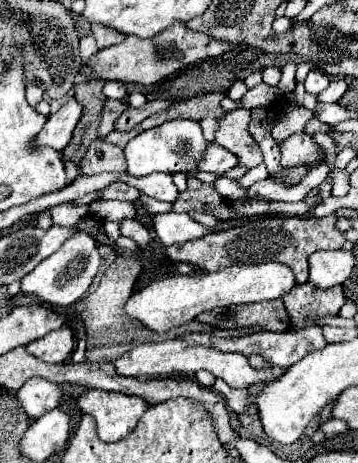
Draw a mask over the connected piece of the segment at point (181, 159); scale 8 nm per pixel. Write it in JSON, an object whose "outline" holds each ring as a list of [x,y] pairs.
{"outline":[[[173,119],[159,127],[147,129],[127,143],[125,161],[127,173],[133,177],[147,177],[151,173],[173,173],[173,171],[197,171],[195,161],[201,157],[209,143],[205,141],[199,123],[189,119]]]}

